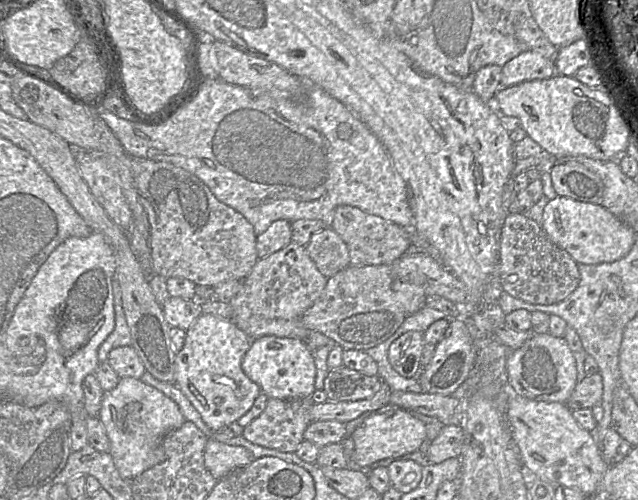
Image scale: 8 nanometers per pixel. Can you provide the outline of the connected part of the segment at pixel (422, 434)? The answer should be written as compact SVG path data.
M398 409L365 419L353 432L352 461L359 466L370 466L387 458L401 460L400 456L416 451L427 439L427 434L425 424L412 413Z

